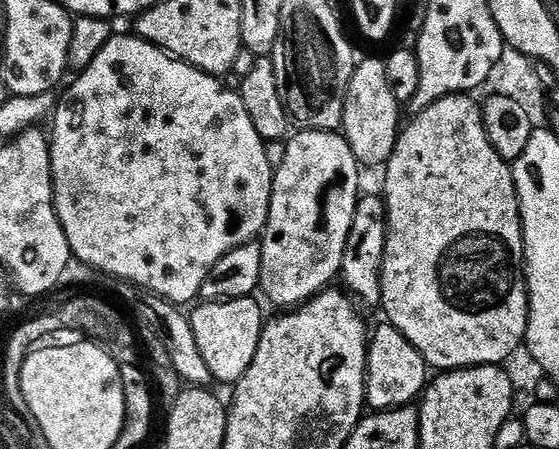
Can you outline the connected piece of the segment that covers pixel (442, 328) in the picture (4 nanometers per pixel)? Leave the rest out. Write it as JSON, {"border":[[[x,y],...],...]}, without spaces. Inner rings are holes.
{"border":[[[455,93],[452,97],[443,97],[438,99],[430,107],[426,107],[426,111],[415,114],[411,119],[412,122],[403,126],[400,138],[396,141],[396,150],[392,152],[392,157],[387,163],[384,173],[384,191],[382,198],[387,209],[387,237],[384,245],[384,268],[381,271],[381,295],[383,297],[382,309],[388,312],[387,320],[398,331],[402,331],[402,335],[407,339],[415,349],[420,352],[429,366],[436,371],[451,371],[453,369],[470,369],[478,365],[500,365],[506,357],[510,355],[513,346],[521,339],[528,336],[528,283],[524,275],[524,224],[520,221],[520,200],[516,194],[516,184],[512,178],[512,165],[500,158],[498,151],[494,151],[494,147],[490,143],[490,139],[486,135],[486,127],[484,126],[484,114],[479,104],[472,102],[471,96]]]}

